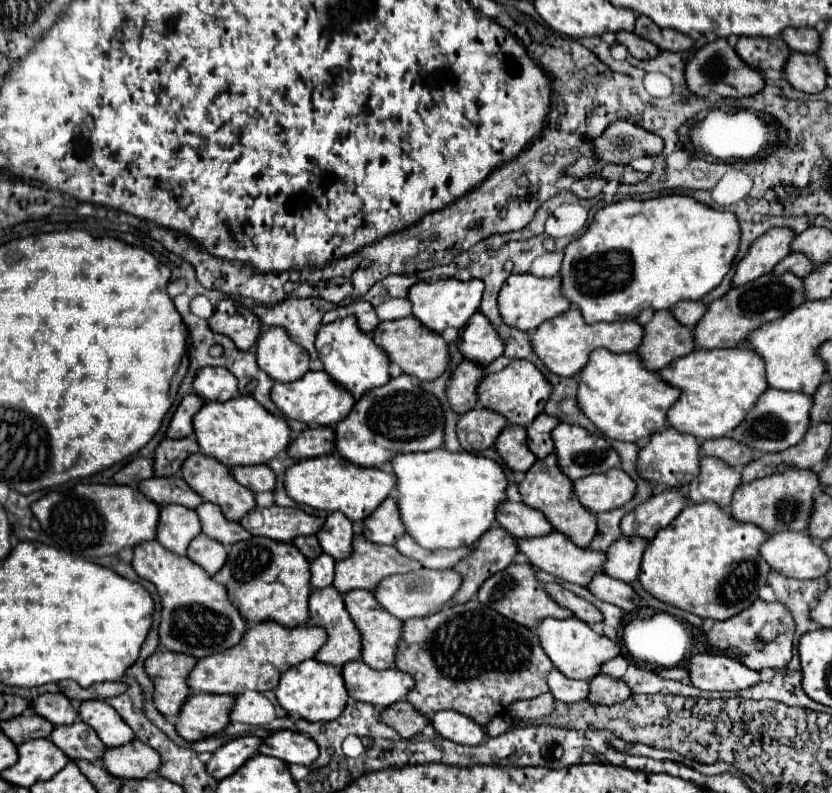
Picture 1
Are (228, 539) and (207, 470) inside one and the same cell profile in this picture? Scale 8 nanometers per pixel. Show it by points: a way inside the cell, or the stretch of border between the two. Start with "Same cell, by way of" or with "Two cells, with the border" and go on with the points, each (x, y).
Two cells, with the border (204, 502), (217, 504), (219, 506), (219, 509), (221, 509), (222, 514), (225, 516), (225, 519), (228, 519), (230, 522), (239, 522)

